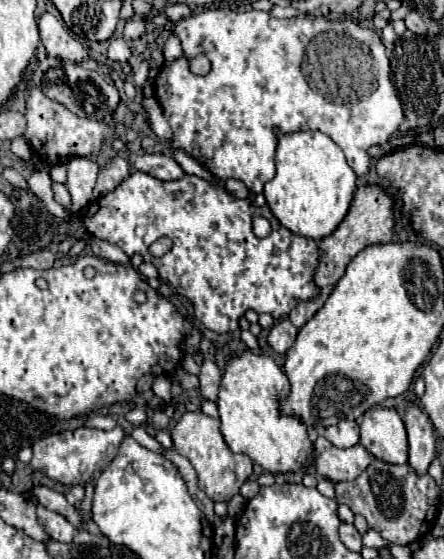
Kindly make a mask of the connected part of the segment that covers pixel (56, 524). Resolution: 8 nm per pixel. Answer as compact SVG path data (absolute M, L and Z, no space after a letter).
M37 504L37 518L39 518L41 526L47 530L47 534L53 540L57 540L57 542L71 542L71 538L75 534L75 528L67 522L65 516L61 516L57 512L51 512L45 506Z

